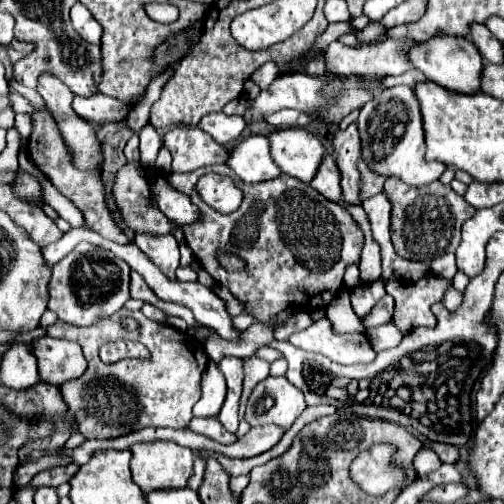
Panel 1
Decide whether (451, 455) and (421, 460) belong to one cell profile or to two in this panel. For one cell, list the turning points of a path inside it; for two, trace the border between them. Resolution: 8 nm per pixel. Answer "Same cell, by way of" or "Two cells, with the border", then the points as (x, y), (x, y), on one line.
Two cells, with the border (429, 445), (436, 452), (436, 455), (439, 455), (439, 458), (441, 459), (442, 463)

